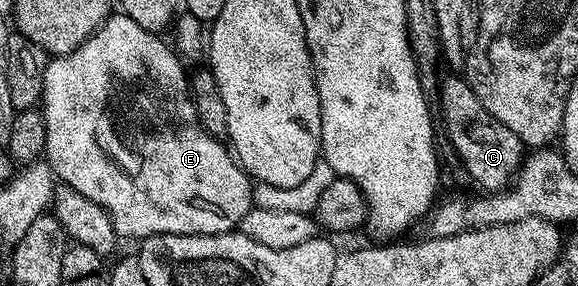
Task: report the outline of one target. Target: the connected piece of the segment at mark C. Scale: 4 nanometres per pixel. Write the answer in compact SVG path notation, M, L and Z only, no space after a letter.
M451 73L451 76L444 78L442 82L439 84L439 105L438 110L440 112L443 111L443 123L447 126L447 131L445 131L446 138L450 139L451 144L453 145L453 149L456 153L459 154L459 161L460 164L466 169L468 180L473 184L476 183L476 188L482 189L484 192L487 193L498 193L508 187L511 186L513 180L518 176L520 167L523 166L523 161L525 158L525 144L521 142L521 140L517 137L517 133L513 133L513 129L509 129L505 125L501 125L501 121L497 121L497 117L493 117L488 113L485 109L485 105L481 105L481 97L477 97L477 93L473 93L473 89L468 85L466 78L460 77L459 79L457 76L458 74Z

